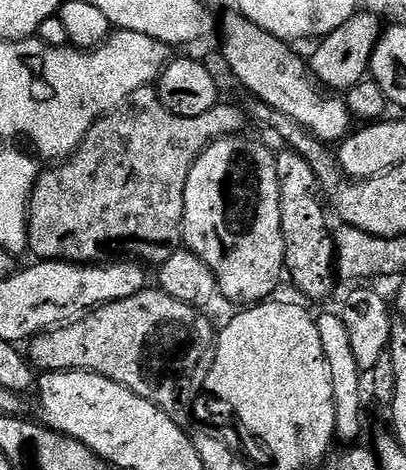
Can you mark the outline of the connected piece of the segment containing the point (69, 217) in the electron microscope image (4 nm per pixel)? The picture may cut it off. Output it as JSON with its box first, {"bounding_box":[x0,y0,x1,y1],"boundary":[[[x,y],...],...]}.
{"bounding_box":[27,86,249,265],"boundary":[[[154,86],[142,87],[137,89],[137,93],[133,93],[126,101],[125,106],[118,111],[111,111],[108,115],[102,115],[97,122],[89,129],[89,133],[85,133],[85,137],[81,141],[78,151],[74,155],[62,160],[58,165],[52,165],[40,175],[39,180],[35,182],[35,188],[31,191],[31,202],[27,205],[27,246],[30,254],[35,254],[34,258],[39,261],[62,261],[65,263],[86,263],[88,265],[102,265],[108,261],[138,261],[144,265],[158,265],[169,261],[169,257],[173,257],[173,253],[180,250],[184,246],[183,241],[183,214],[185,213],[185,181],[189,177],[189,173],[193,169],[193,165],[199,160],[199,154],[204,151],[210,143],[215,142],[217,139],[222,139],[229,135],[240,134],[244,130],[243,126],[246,125],[247,119],[249,123],[249,115],[246,110],[243,111],[239,107],[234,107],[231,103],[220,101],[216,103],[213,109],[209,109],[209,113],[201,113],[201,117],[181,117],[177,113],[173,113],[169,109],[165,109],[165,105],[161,101],[158,90]]]}

